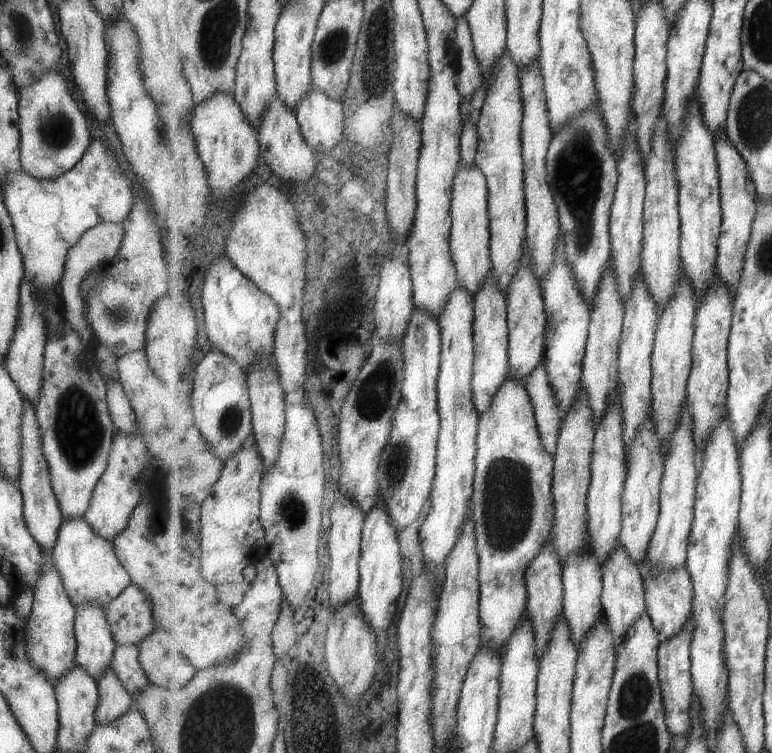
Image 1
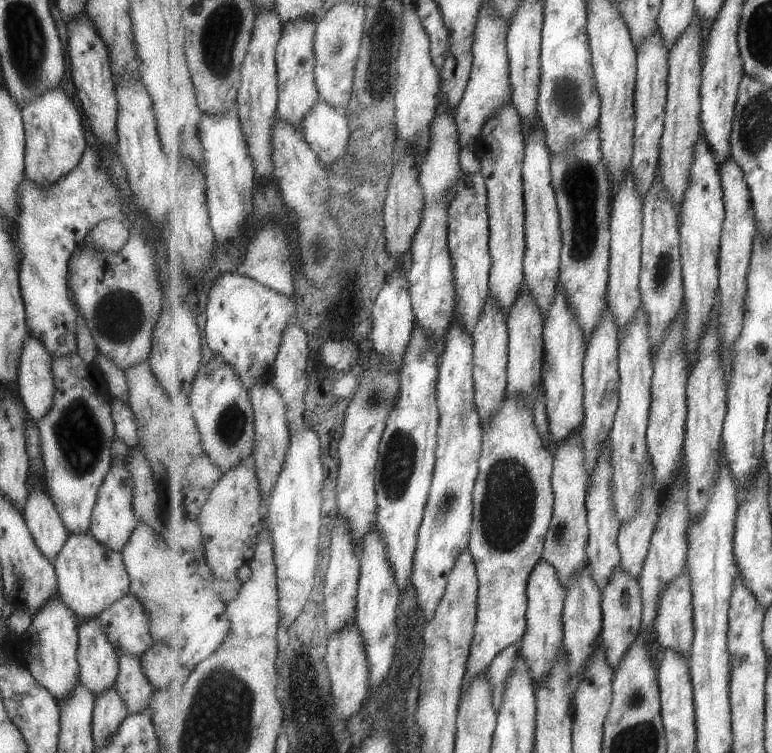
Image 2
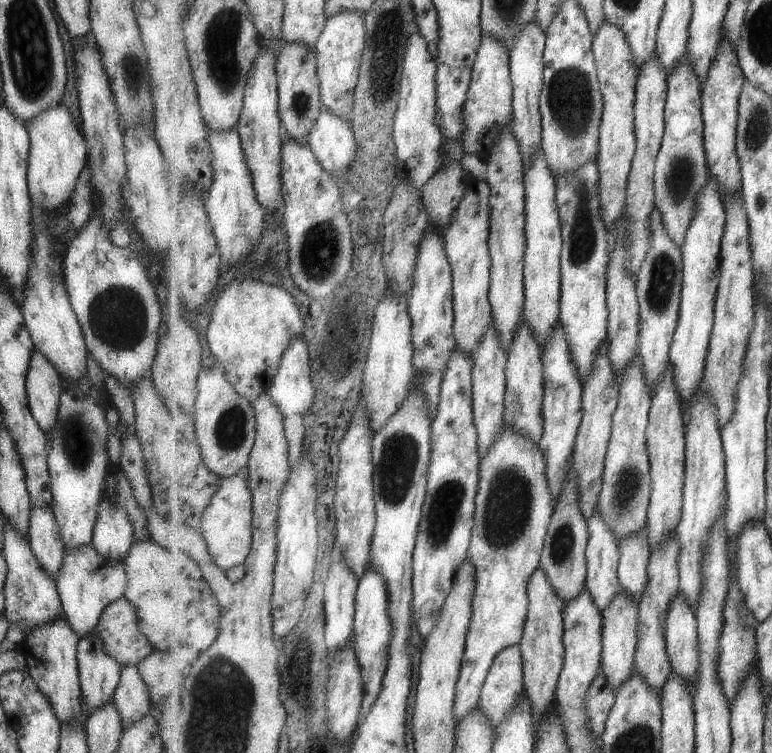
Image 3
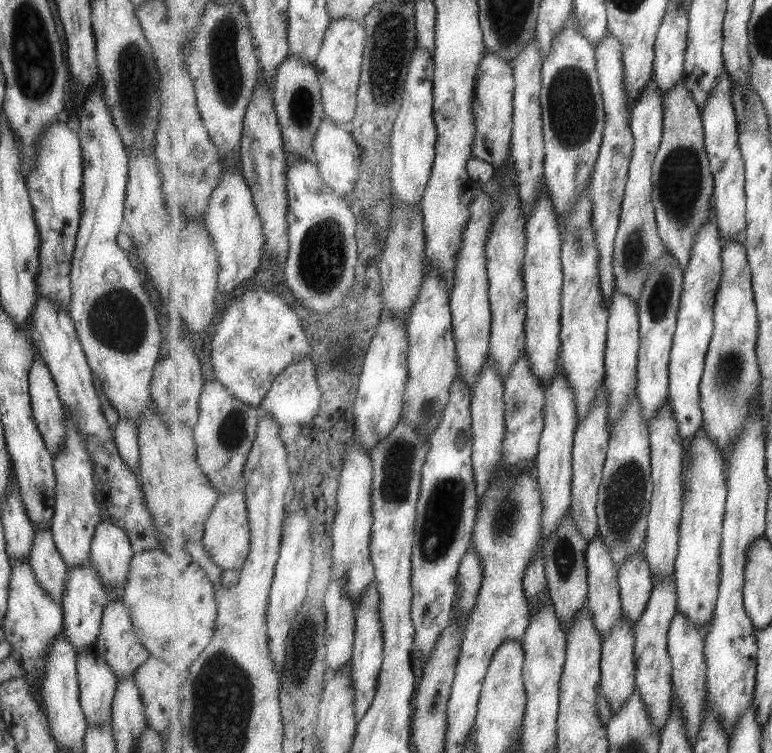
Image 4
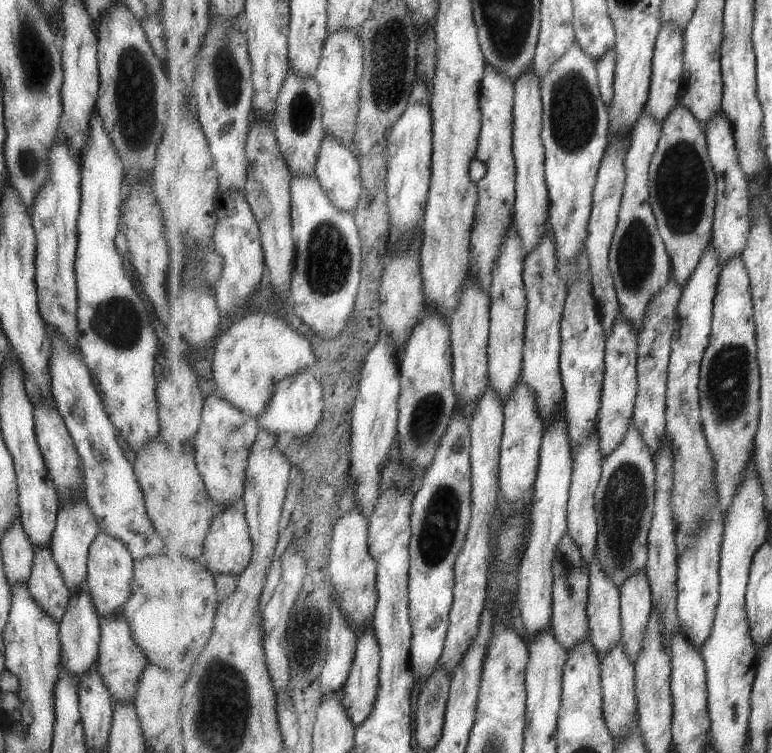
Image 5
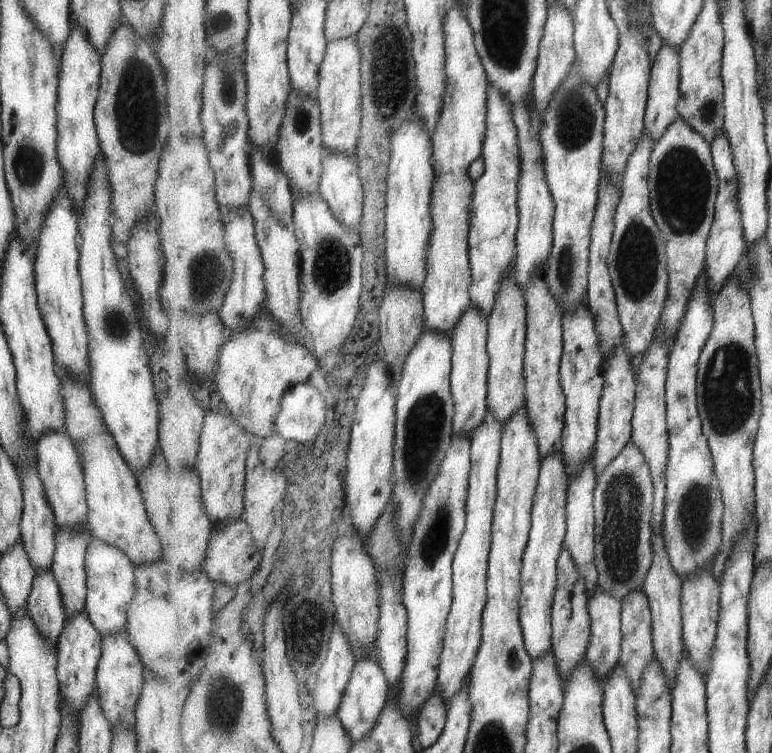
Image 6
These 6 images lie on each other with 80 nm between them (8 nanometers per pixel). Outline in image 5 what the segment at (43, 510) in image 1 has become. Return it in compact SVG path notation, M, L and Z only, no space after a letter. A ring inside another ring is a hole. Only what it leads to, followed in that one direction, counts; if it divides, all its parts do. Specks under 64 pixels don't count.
M50 546L34 548L33 565L26 582L35 604L60 622L70 593L53 560Z

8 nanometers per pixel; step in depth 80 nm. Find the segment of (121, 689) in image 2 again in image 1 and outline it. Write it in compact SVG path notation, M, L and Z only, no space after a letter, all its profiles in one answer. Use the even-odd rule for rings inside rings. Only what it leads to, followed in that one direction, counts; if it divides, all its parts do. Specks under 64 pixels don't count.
M115 644L111 660L109 660L112 672L121 682L121 686L133 696L141 692L147 684L147 678L137 660L137 647L133 644Z

